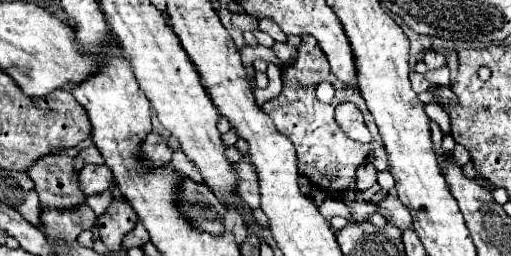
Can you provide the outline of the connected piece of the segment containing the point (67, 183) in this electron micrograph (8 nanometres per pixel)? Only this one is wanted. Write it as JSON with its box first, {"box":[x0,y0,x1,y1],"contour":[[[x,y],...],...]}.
{"box":[26,155,86,211],"contour":[[[46,155],[26,173],[36,183],[36,193],[42,207],[64,211],[84,205],[86,195],[78,185],[78,171],[74,169],[72,157]]]}

